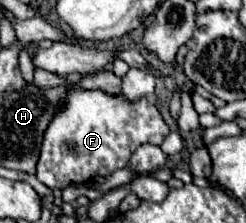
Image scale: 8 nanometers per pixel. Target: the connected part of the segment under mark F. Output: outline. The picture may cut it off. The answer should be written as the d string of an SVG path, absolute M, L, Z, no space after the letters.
M70 90L60 112L50 120L40 148L36 178L48 188L64 190L70 184L84 184L92 178L110 176L126 168L134 150L142 144L160 146L170 134L158 108L146 98L130 102L124 96L104 90Z

